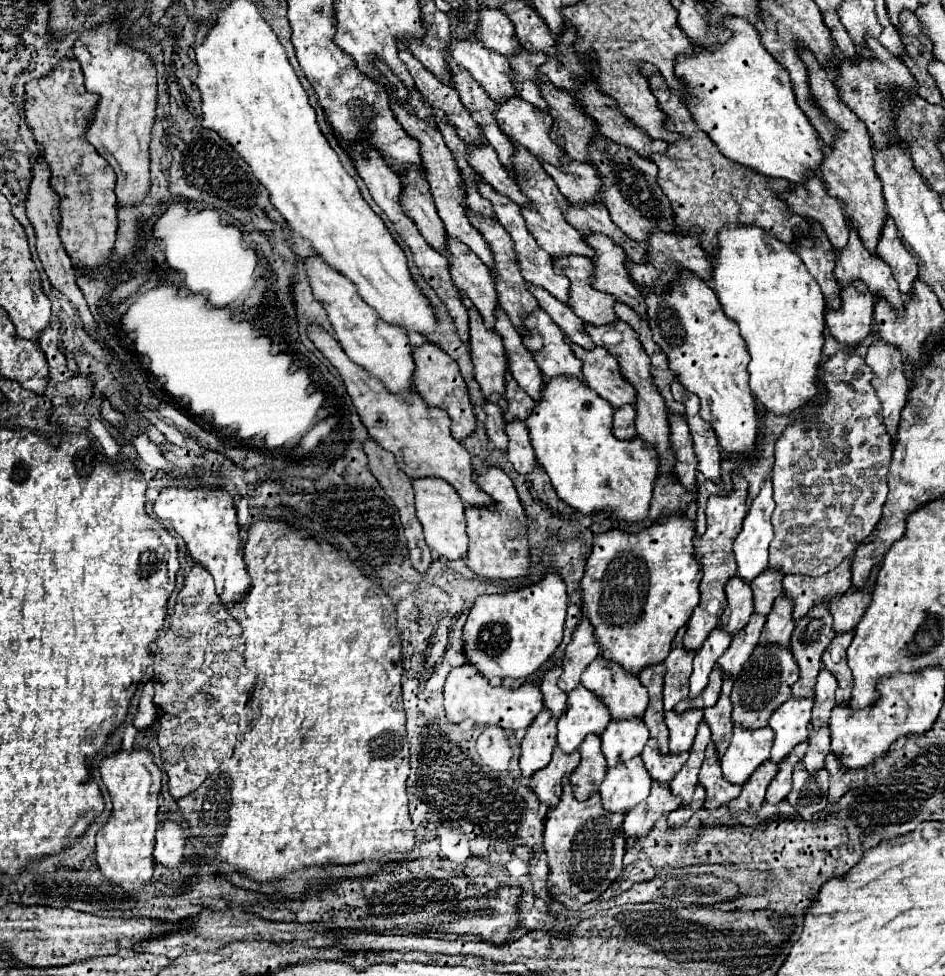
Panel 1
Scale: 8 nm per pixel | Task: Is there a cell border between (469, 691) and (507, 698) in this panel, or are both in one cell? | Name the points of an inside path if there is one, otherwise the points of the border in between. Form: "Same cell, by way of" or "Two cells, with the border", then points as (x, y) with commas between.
Same cell, by way of (491, 699)

